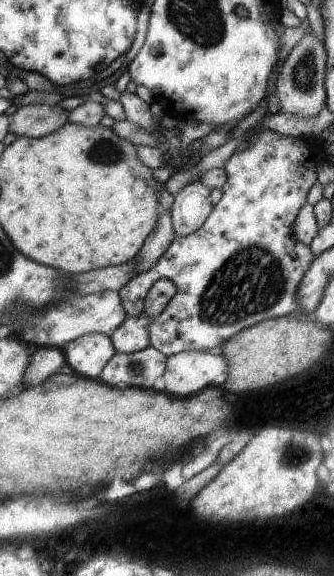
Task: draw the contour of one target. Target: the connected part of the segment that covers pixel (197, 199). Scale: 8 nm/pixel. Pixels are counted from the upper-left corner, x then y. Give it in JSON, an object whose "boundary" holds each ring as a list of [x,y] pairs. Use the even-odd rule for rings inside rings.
{"boundary":[[[198,180],[187,183],[173,197],[171,228],[174,237],[184,237],[196,231],[204,223],[213,208],[208,200],[210,190]]]}

